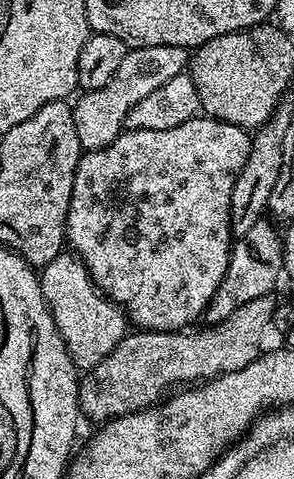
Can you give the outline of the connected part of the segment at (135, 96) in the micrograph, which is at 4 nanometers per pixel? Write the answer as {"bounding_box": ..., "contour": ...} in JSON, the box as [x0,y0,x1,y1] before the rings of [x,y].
{"bounding_box":[71,45,189,152],"contour":[[[149,45],[130,48],[125,61],[117,65],[117,73],[113,73],[112,79],[104,87],[93,91],[83,91],[74,100],[71,108],[73,126],[77,129],[77,141],[84,152],[108,147],[124,130],[129,117],[129,109],[133,109],[137,101],[149,97],[153,89],[161,89],[165,81],[184,74],[188,67],[189,51],[181,45]]]}

